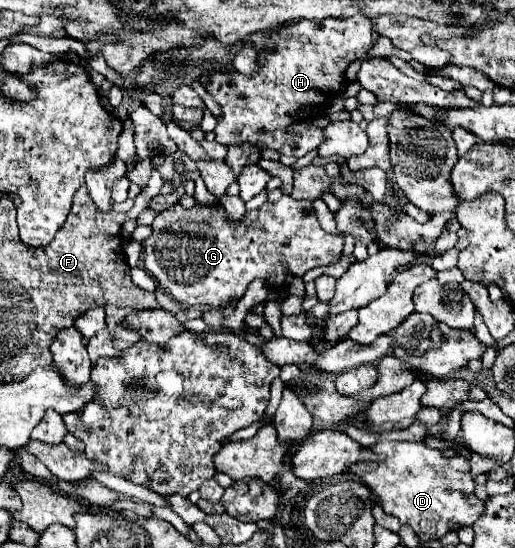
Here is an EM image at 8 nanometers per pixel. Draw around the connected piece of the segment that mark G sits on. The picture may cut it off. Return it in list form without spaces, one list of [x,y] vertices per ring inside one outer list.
[[[283,195],[277,203],[265,203],[265,205],[263,205],[261,209],[257,209],[257,211],[247,211],[245,217],[243,217],[241,221],[237,221],[237,223],[227,221],[227,219],[223,217],[221,207],[193,205],[191,209],[183,209],[183,207],[177,203],[177,205],[171,205],[171,207],[167,207],[167,209],[163,209],[163,211],[155,217],[155,221],[153,221],[151,227],[153,227],[153,235],[151,235],[149,239],[143,241],[143,251],[145,251],[145,255],[143,255],[143,265],[145,265],[145,269],[159,281],[159,285],[161,285],[175,301],[179,301],[179,303],[183,303],[183,305],[201,305],[201,303],[223,305],[223,303],[229,301],[229,299],[241,299],[241,297],[245,295],[245,291],[247,291],[247,285],[249,285],[251,281],[255,281],[255,279],[268,281],[267,284],[273,289],[282,289],[285,287],[286,277],[285,271],[283,271],[283,261],[291,267],[292,274],[303,277],[309,269],[313,269],[313,267],[317,267],[317,265],[331,265],[331,263],[335,263],[335,261],[341,257],[341,251],[343,251],[343,237],[325,233],[325,231],[321,229],[313,205],[311,205],[309,201],[295,201],[295,199],[291,199],[289,195]]]

